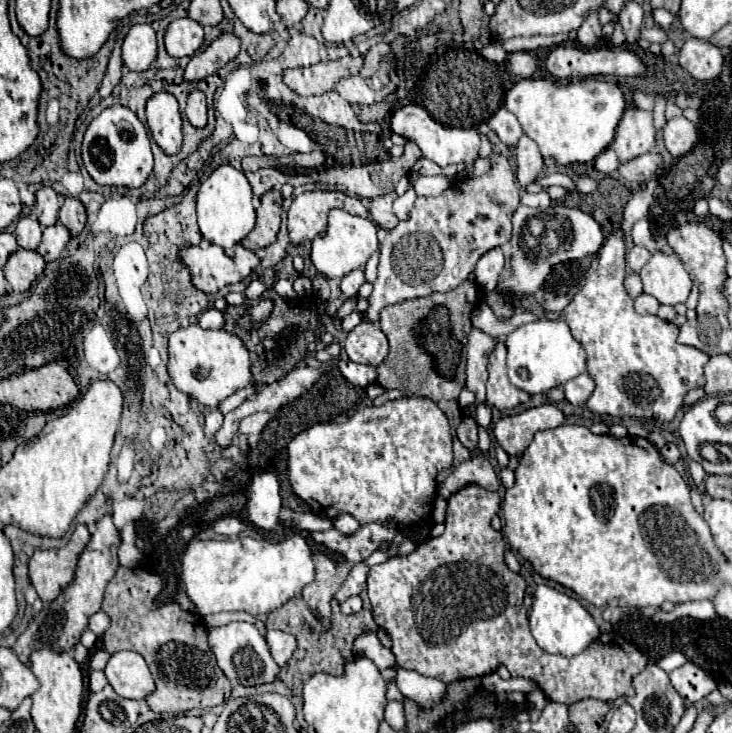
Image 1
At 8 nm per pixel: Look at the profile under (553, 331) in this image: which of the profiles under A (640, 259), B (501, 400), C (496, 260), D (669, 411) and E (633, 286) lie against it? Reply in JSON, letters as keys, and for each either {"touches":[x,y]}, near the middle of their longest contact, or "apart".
{"A":"apart","B":{"touches":[508,375]},"C":"apart","D":{"touches":[576,340]},"E":"apart"}

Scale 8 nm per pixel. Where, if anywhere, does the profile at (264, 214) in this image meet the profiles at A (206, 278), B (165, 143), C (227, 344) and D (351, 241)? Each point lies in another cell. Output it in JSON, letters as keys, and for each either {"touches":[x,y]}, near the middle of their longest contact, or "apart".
{"A":{"touches":[247,248]},"B":"apart","C":"apart","D":"apart"}

